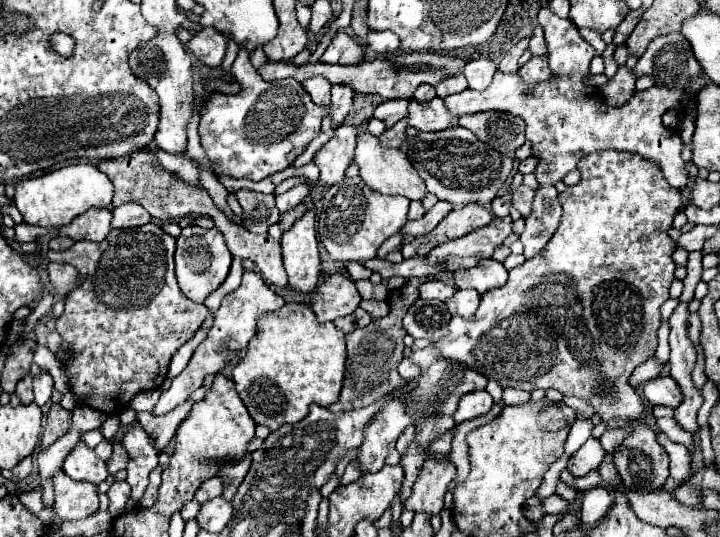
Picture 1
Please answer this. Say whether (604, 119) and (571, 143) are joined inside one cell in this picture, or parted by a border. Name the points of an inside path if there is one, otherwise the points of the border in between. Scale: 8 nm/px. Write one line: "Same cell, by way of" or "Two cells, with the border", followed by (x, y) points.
Same cell, by way of (581, 136)

